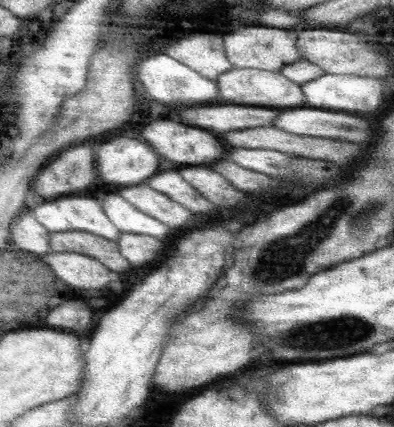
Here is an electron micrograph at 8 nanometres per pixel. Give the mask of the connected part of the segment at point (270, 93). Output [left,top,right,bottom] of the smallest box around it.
[217,67,304,108]

